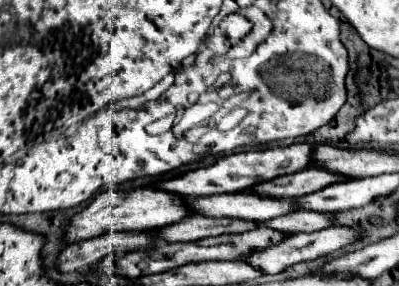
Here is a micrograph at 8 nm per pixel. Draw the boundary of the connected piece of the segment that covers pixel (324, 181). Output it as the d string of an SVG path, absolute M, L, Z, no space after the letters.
M310 167L306 171L300 173L292 173L292 175L282 175L276 179L270 179L266 183L260 183L258 187L254 187L254 191L268 195L268 197L302 197L314 191L320 191L322 187L328 187L332 183L342 183L342 181L350 181L352 177L334 173L334 171L326 171L322 167Z

